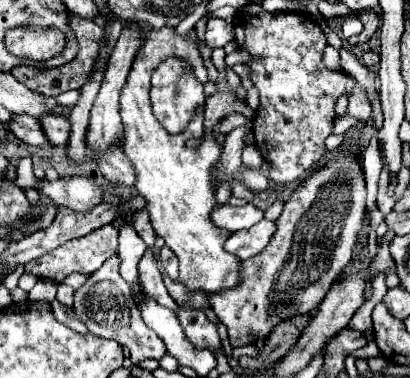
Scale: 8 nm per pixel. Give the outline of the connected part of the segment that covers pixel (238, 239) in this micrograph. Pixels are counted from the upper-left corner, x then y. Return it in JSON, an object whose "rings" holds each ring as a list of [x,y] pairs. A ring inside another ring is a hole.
{"rings":[[[260,220],[258,224],[254,224],[248,230],[238,230],[232,232],[230,238],[224,244],[226,252],[232,252],[234,256],[238,256],[240,260],[252,258],[258,252],[262,252],[262,248],[268,244],[270,236],[274,234],[276,224],[270,220]]]}

